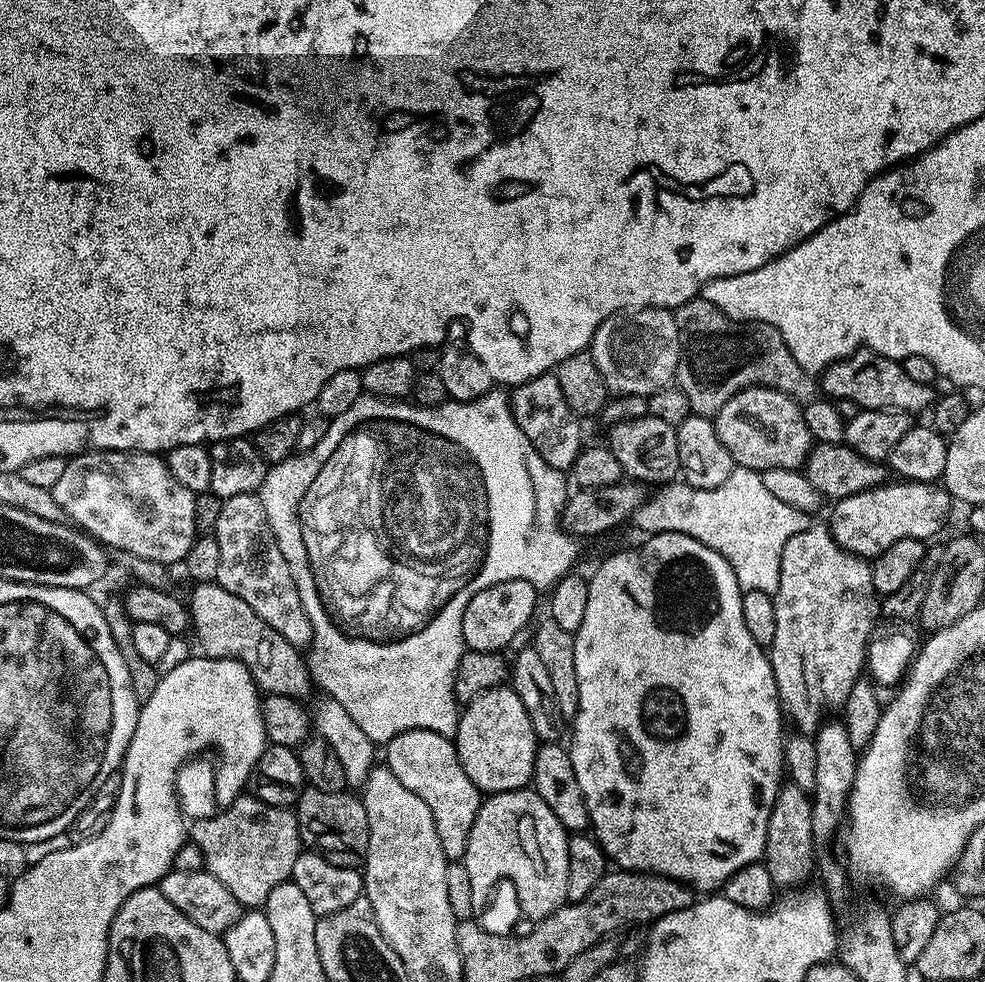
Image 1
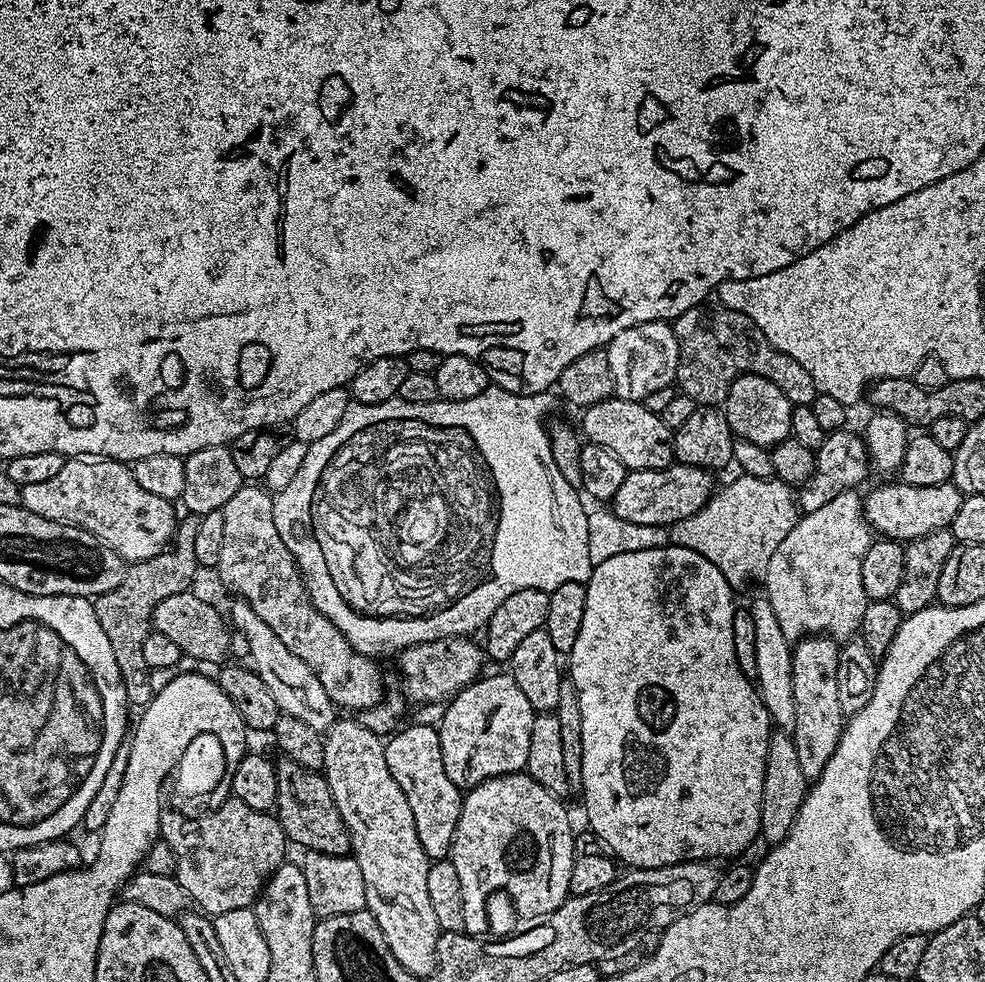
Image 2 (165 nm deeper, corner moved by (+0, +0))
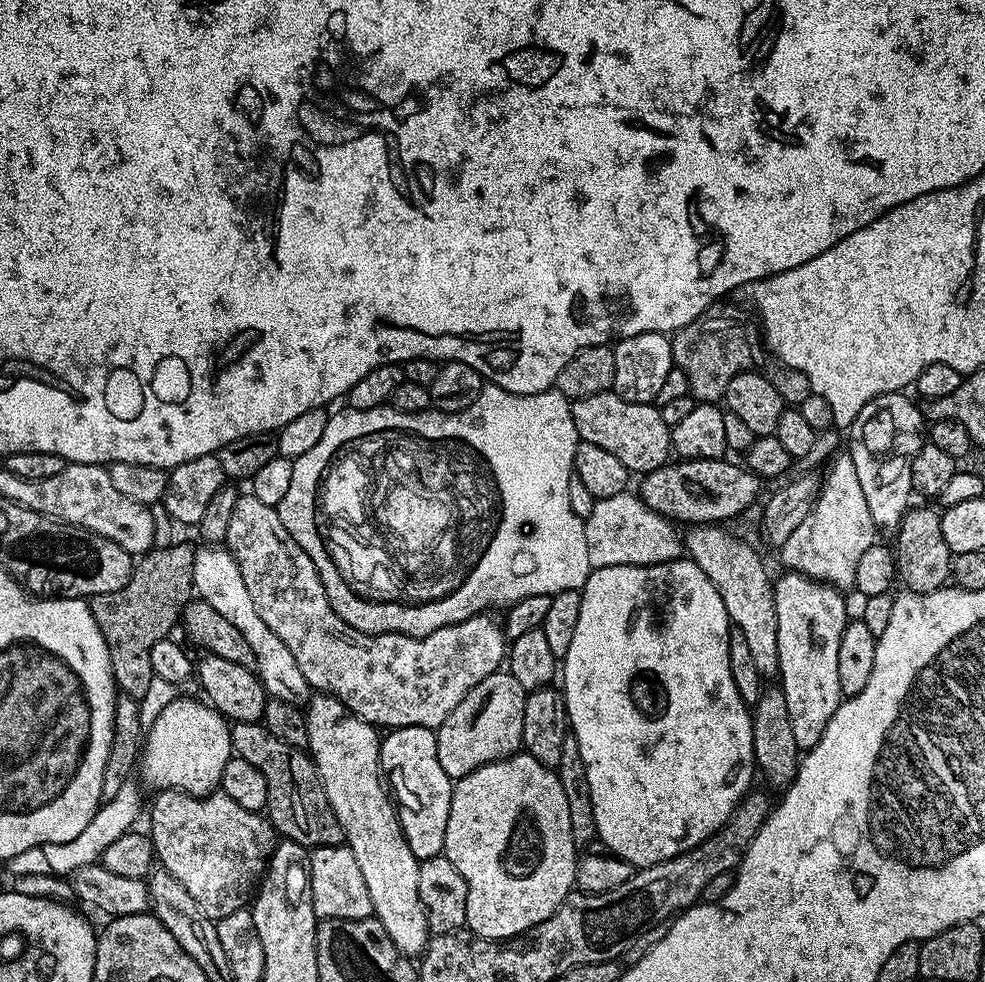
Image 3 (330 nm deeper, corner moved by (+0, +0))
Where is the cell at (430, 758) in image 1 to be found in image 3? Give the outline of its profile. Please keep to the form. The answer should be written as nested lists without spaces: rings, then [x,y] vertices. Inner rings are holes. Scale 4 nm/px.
[[[422,726],[391,729],[380,741],[380,771],[384,774],[392,772],[390,792],[398,805],[395,809],[396,819],[416,859],[429,860],[441,855],[446,838],[446,822],[450,818],[454,782],[446,770],[442,770],[442,762],[438,762],[435,731]]]

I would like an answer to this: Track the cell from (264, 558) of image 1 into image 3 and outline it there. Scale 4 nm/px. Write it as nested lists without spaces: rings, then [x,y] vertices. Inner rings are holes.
[[[241,494],[238,498],[238,502],[234,506],[234,514],[230,518],[230,530],[228,531],[226,547],[238,562],[238,568],[242,570],[242,582],[246,582],[246,590],[250,590],[250,599],[254,602],[254,610],[258,610],[258,614],[262,614],[262,622],[266,622],[266,626],[270,626],[270,630],[274,630],[274,634],[278,634],[278,638],[282,638],[282,642],[286,642],[286,650],[290,650],[290,654],[294,654],[294,662],[298,662],[298,670],[302,670],[308,685],[319,693],[335,696],[337,700],[342,701],[348,707],[352,715],[361,716],[367,724],[379,726],[381,729],[384,727],[384,730],[409,728],[410,726],[422,726],[423,728],[435,730],[440,727],[442,722],[446,722],[450,710],[454,710],[454,706],[458,706],[458,702],[462,702],[462,698],[466,698],[466,694],[470,690],[474,690],[474,686],[478,686],[478,682],[482,682],[482,678],[486,678],[490,673],[497,671],[505,663],[505,629],[500,624],[496,625],[488,617],[488,614],[471,616],[462,622],[439,628],[425,636],[403,636],[400,632],[369,634],[359,632],[354,626],[350,626],[333,610],[332,603],[322,586],[322,578],[318,574],[314,562],[306,554],[306,550],[302,550],[302,546],[298,546],[294,542],[294,538],[288,533],[286,526],[282,526],[279,511],[275,507],[260,502],[254,495]]]

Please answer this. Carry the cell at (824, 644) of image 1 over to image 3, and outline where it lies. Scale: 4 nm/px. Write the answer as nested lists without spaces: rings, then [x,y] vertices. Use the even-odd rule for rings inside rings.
[[[843,454],[832,464],[832,469],[825,478],[825,488],[811,501],[808,513],[790,534],[790,538],[785,542],[784,547],[779,549],[778,556],[788,563],[789,569],[803,572],[806,576],[811,576],[814,580],[829,582],[842,590],[851,589],[856,583],[854,570],[858,566],[858,558],[870,550],[870,546],[877,543],[878,530],[874,526],[874,518],[870,518],[870,506],[866,506],[866,494],[862,494],[862,485],[858,482],[858,470],[854,470],[854,462],[851,455]]]

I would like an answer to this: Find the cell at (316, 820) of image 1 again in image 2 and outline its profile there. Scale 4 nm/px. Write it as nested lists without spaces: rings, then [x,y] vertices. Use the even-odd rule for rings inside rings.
[[[280,758],[275,761],[276,777],[278,778],[278,798],[274,815],[279,820],[285,837],[296,844],[301,844],[301,849],[309,852],[321,852],[322,854],[334,854],[335,856],[346,856],[352,852],[352,839],[348,828],[344,824],[342,814],[334,802],[334,794],[330,794],[328,781],[320,772],[308,772],[298,762],[287,758]]]

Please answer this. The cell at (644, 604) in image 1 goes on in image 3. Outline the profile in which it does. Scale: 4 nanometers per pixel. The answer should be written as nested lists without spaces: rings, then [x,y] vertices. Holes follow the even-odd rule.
[[[681,558],[668,564],[614,565],[593,568],[582,591],[582,610],[578,610],[578,626],[570,641],[570,650],[562,657],[562,691],[568,711],[571,735],[576,737],[582,762],[586,766],[586,782],[590,786],[590,802],[594,806],[594,822],[599,843],[613,856],[630,862],[633,869],[649,868],[681,856],[696,848],[704,840],[711,840],[730,814],[740,804],[740,799],[753,785],[752,772],[756,756],[752,752],[752,717],[749,705],[740,697],[730,674],[730,646],[728,611],[710,578],[702,574],[691,558]]]

